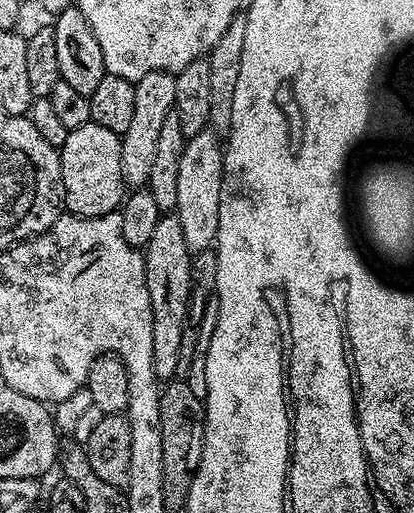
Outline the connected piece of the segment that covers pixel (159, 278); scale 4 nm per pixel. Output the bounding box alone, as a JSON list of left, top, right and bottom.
[145,213,193,381]

